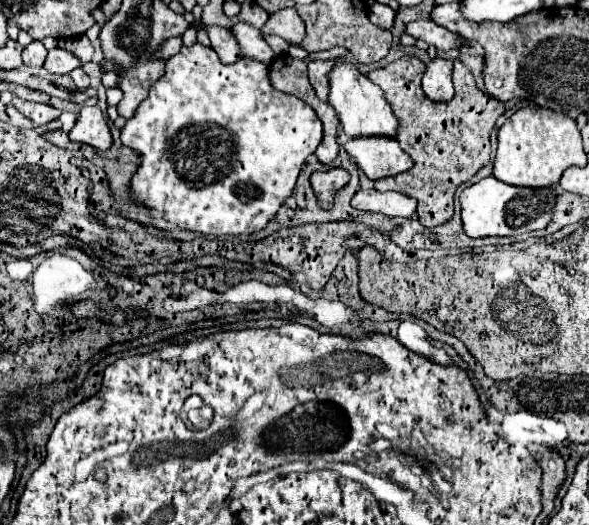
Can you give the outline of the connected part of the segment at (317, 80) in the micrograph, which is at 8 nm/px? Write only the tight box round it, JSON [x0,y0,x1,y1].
[309,61,333,101]

